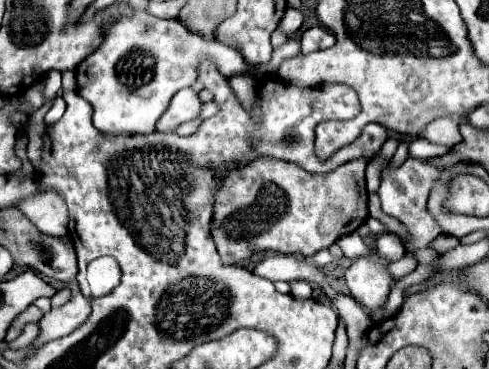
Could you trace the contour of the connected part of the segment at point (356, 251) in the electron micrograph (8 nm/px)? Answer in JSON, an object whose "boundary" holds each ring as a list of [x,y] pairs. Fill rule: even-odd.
{"boundary":[[[349,233],[337,241],[337,245],[343,249],[343,255],[347,259],[359,259],[359,257],[371,257],[373,251],[363,243],[359,233]]]}

